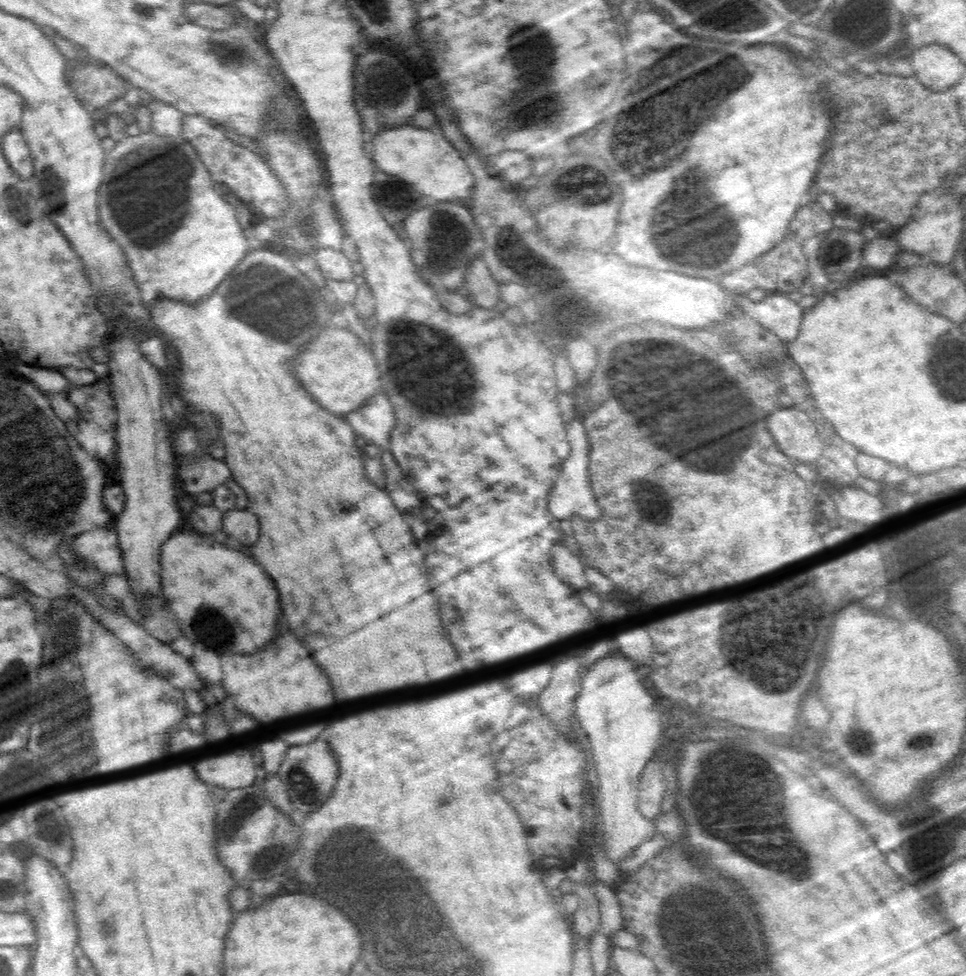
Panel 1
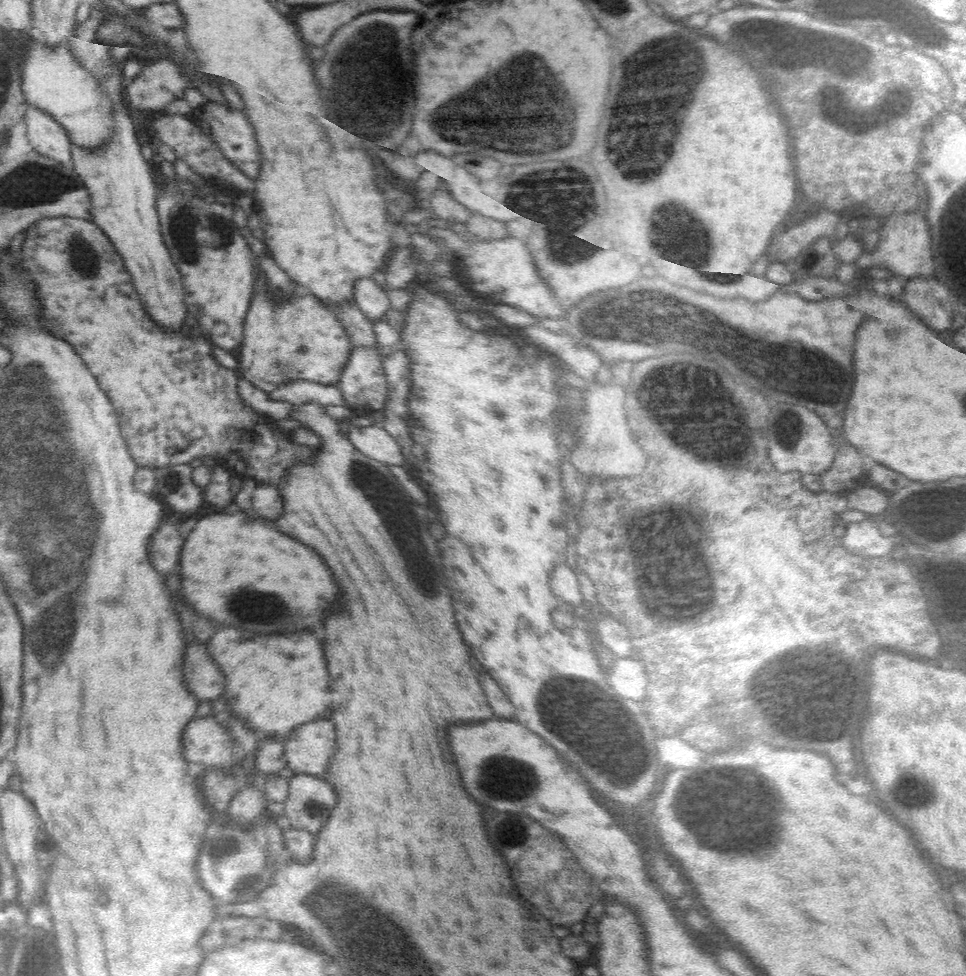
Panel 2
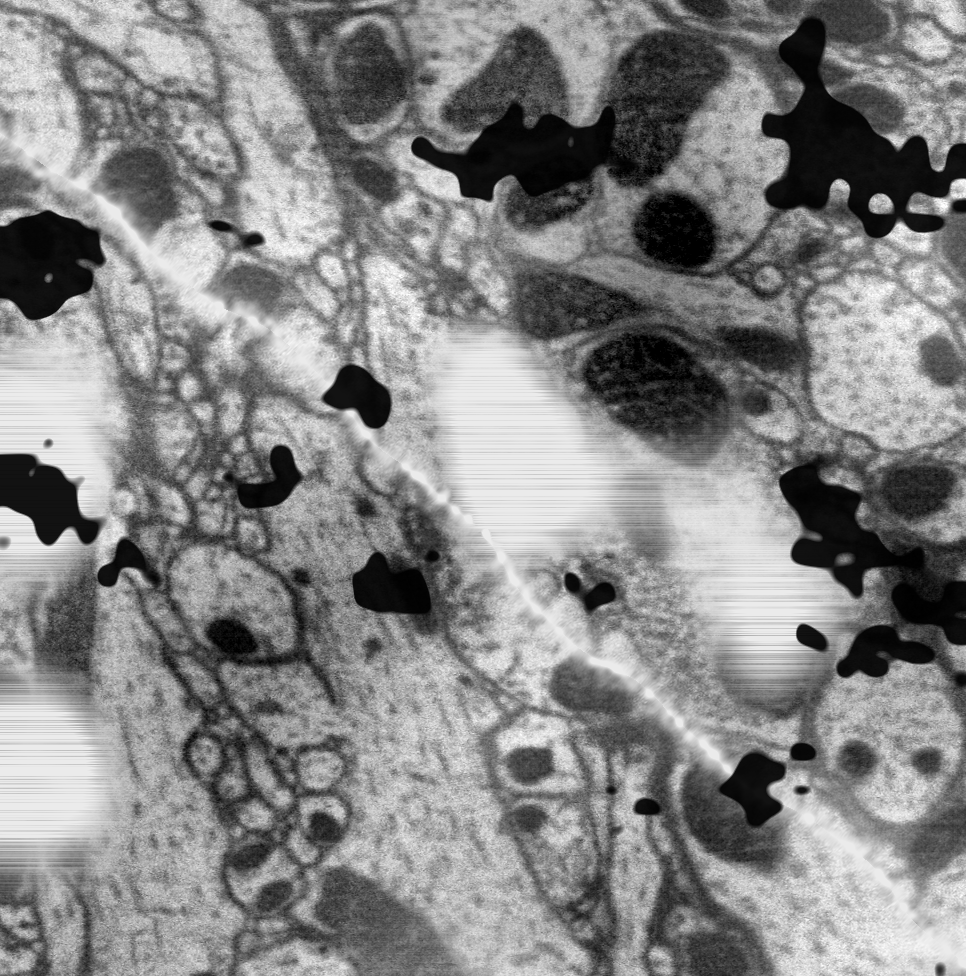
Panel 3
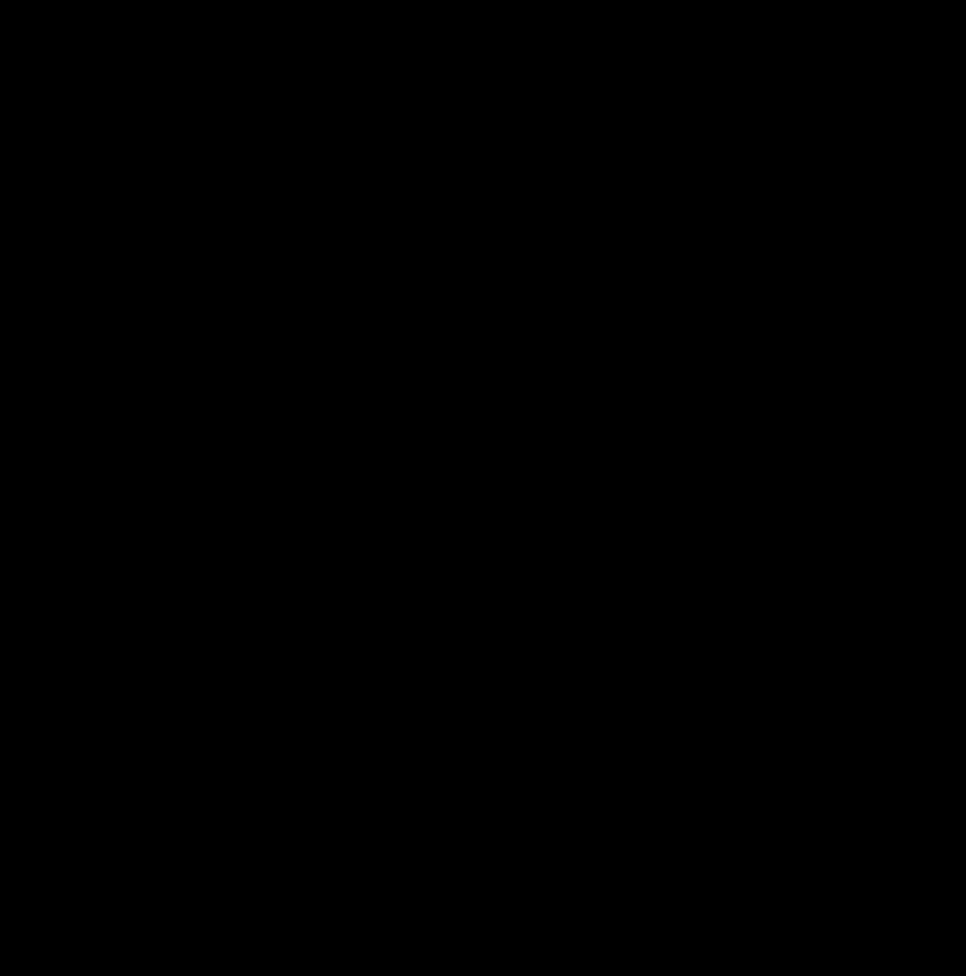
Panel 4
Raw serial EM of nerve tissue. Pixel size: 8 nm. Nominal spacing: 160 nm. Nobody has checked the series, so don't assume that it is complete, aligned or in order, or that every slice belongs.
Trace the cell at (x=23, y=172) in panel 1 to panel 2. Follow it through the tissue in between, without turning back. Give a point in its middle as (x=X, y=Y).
(x=48, y=138)

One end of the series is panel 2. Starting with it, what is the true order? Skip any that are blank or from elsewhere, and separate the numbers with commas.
2, 3, 1

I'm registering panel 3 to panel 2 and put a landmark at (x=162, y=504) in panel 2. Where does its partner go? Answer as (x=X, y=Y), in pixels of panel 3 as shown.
(x=147, y=535)

